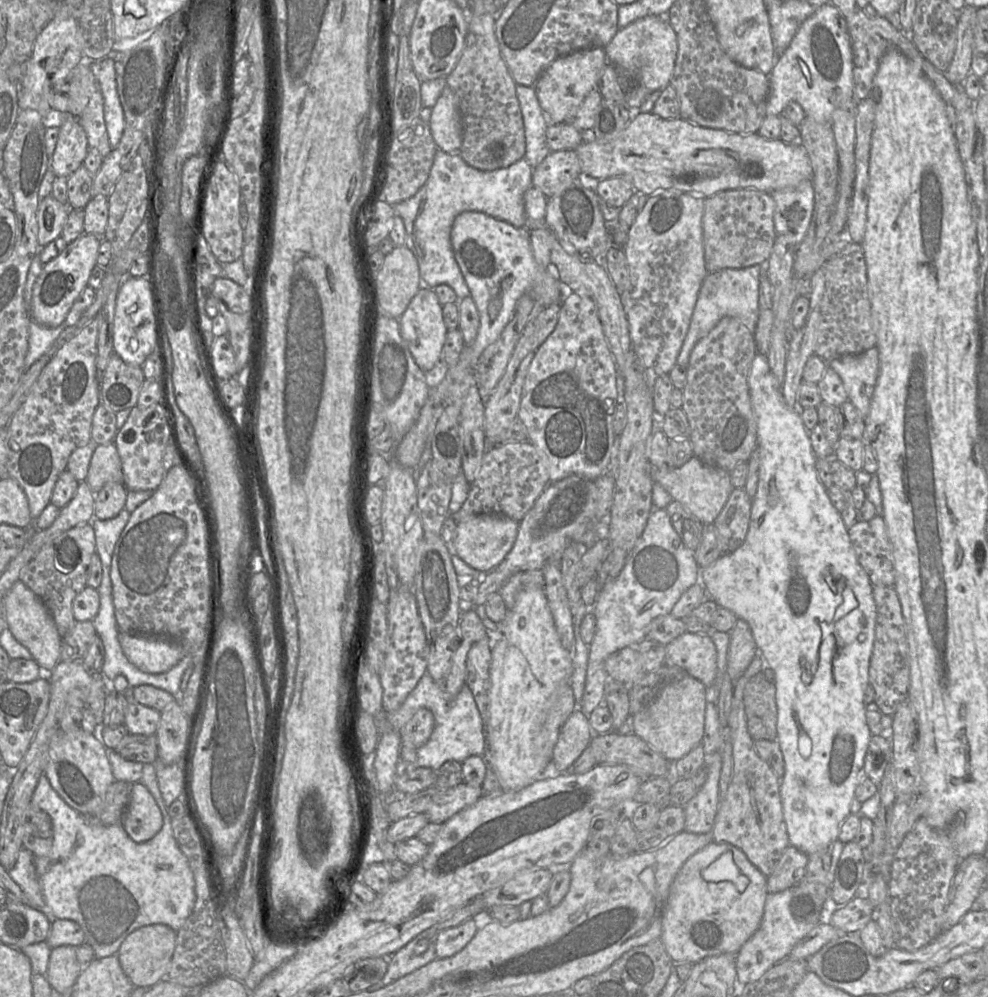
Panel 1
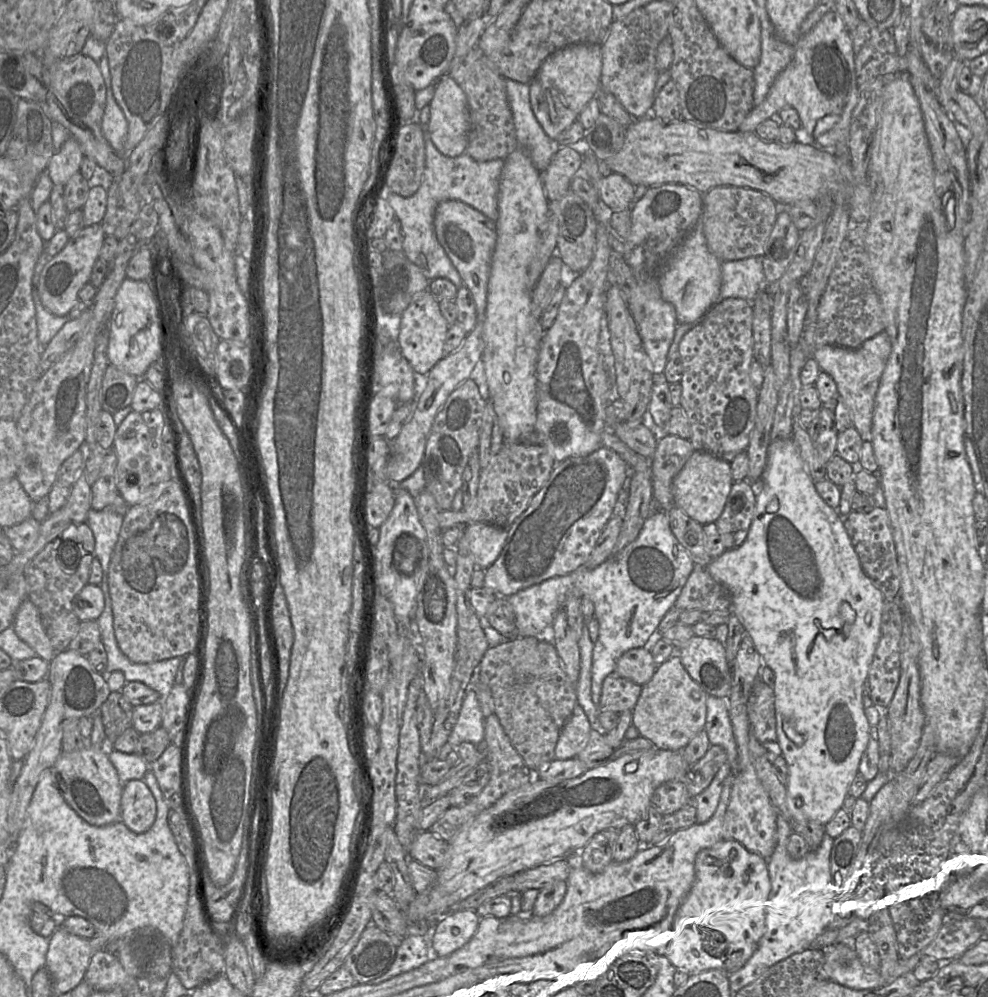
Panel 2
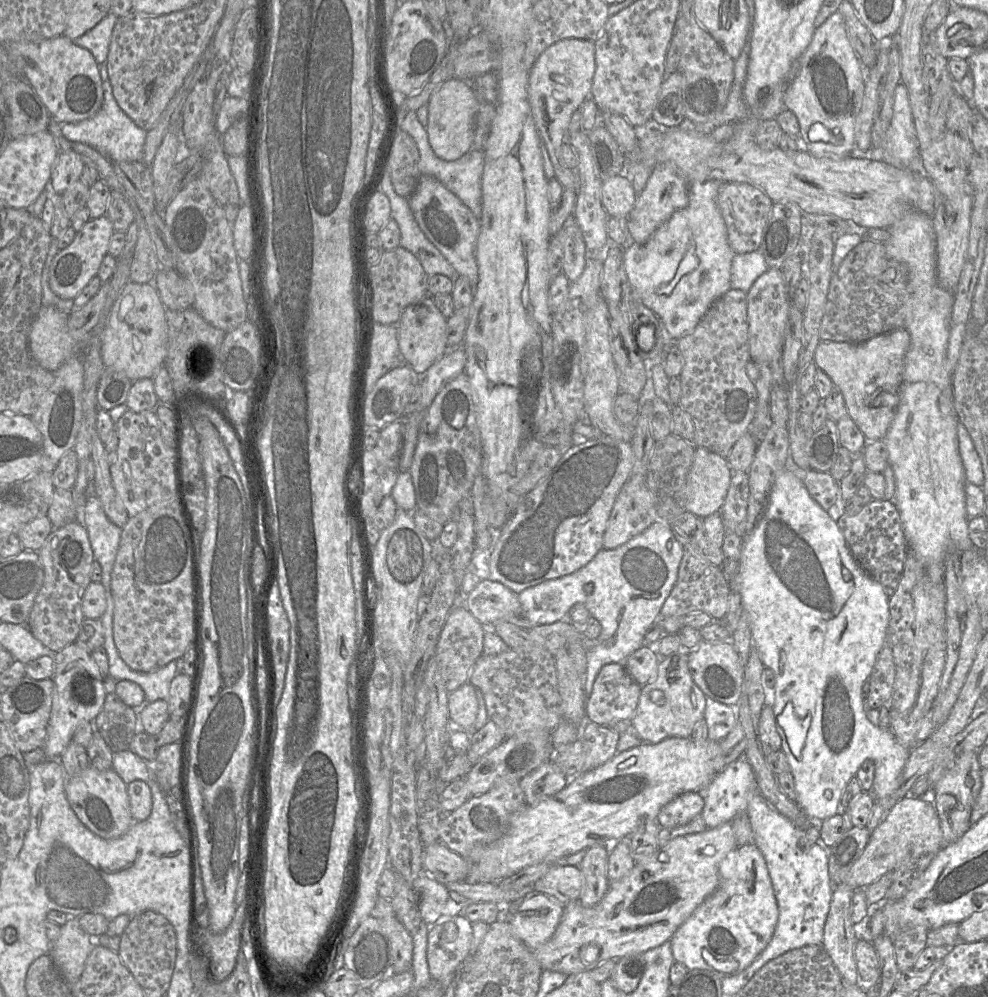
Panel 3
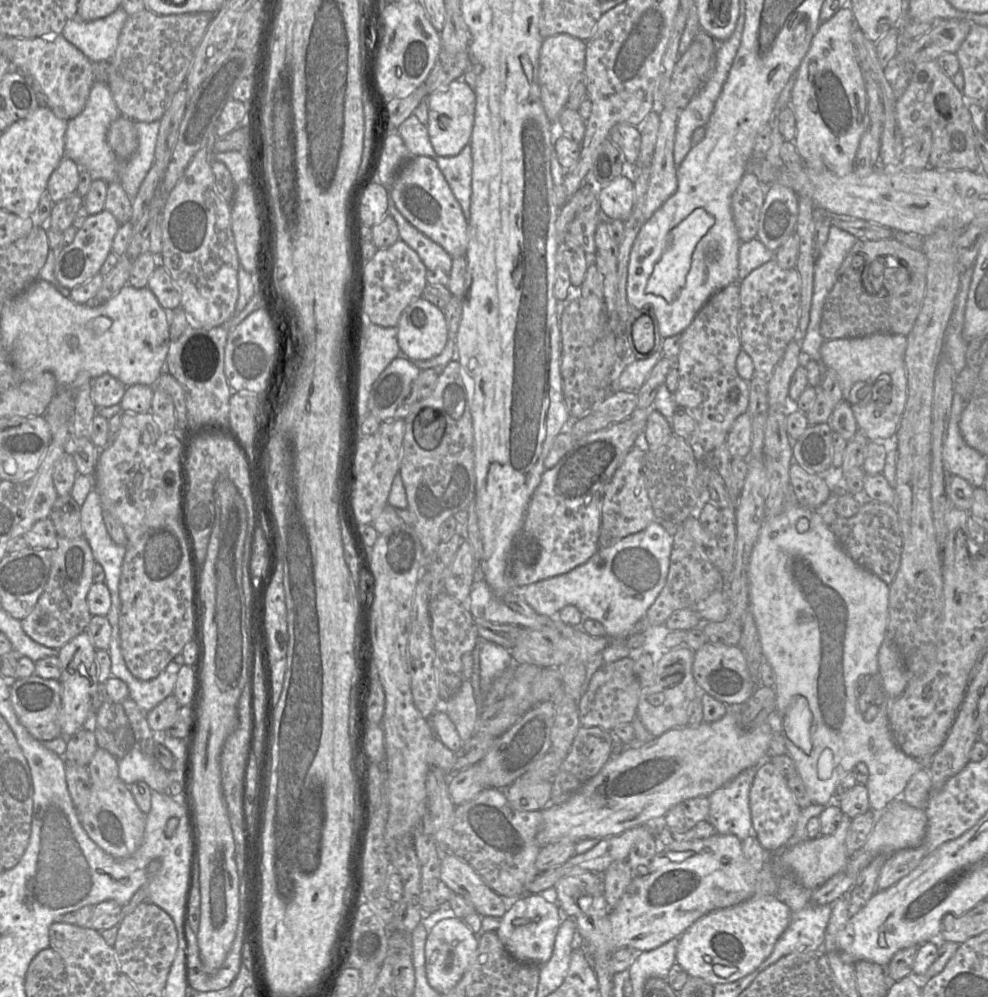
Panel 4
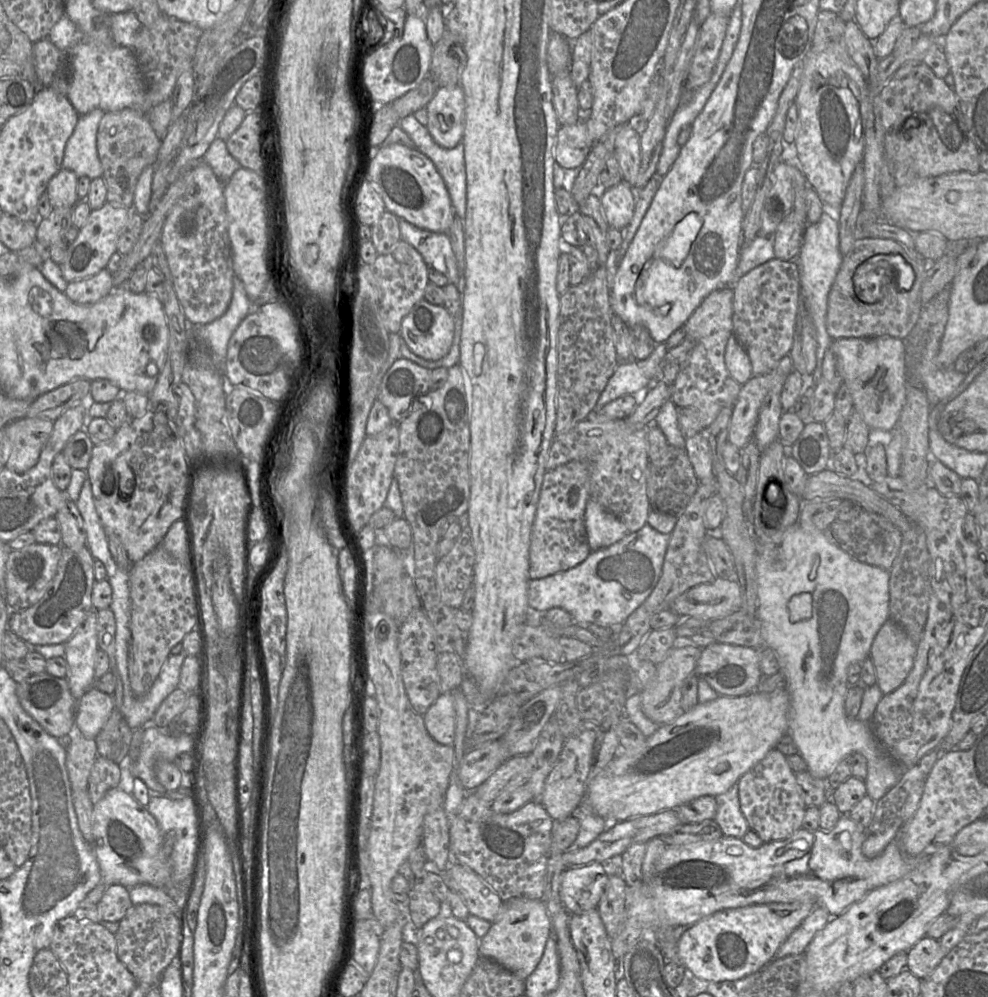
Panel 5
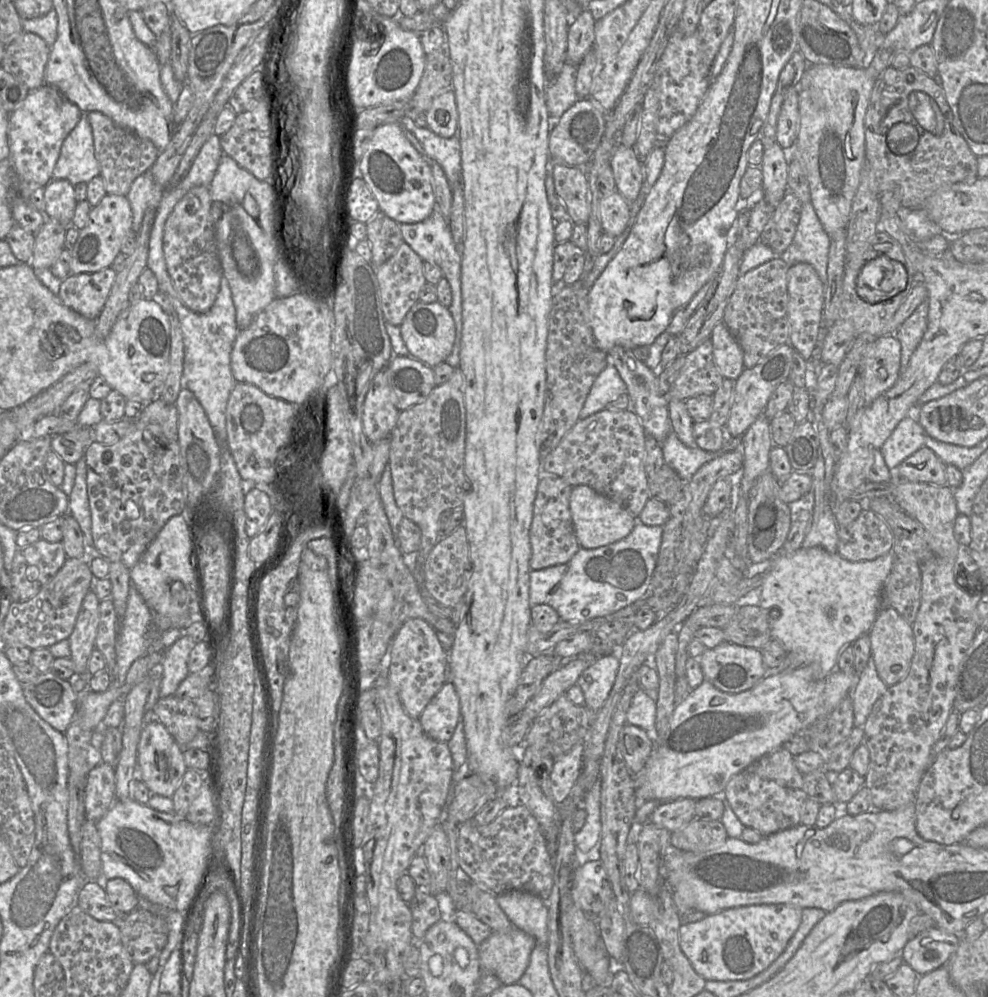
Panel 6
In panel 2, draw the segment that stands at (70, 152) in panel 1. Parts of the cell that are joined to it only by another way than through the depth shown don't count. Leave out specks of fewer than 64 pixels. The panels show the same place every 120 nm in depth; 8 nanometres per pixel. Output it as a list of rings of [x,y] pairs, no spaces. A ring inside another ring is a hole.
[[[72,136],[57,150],[47,166],[54,185],[65,186],[69,179],[80,172],[84,153],[78,141]]]

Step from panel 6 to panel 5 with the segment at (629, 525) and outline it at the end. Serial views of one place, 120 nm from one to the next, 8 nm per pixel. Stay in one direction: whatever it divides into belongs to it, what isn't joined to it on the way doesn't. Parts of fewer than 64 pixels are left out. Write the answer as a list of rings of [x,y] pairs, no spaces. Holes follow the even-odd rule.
[[[593,499],[586,504],[585,527],[591,551],[607,548],[629,533],[622,521]]]

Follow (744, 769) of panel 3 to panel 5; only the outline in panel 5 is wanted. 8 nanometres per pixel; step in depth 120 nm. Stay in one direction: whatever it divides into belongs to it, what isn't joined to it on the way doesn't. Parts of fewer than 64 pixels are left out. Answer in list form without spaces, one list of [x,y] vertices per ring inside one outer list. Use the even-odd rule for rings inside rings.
[[[737,784],[715,799],[717,811],[714,820],[720,826],[723,835],[742,839],[750,828],[740,809]]]

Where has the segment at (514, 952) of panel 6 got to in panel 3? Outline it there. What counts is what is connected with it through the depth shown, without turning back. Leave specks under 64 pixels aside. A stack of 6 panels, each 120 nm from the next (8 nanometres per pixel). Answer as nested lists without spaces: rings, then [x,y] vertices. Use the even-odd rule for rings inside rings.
[[[533,893],[521,900],[510,924],[517,937],[529,949],[535,950],[553,936],[563,909],[563,905],[546,894]]]

